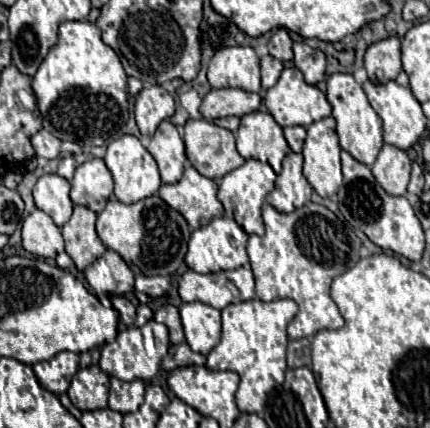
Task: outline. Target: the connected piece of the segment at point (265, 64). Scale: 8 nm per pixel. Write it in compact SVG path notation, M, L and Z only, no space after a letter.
M271 55L261 57L261 87L265 91L271 89L277 83L281 71L283 71L283 63L279 59L273 59Z

